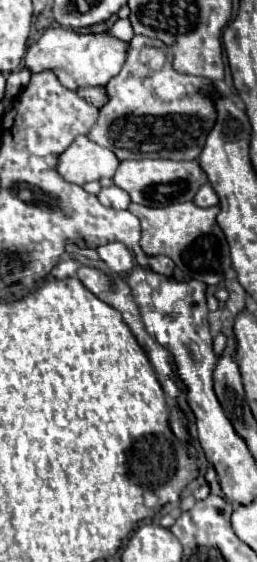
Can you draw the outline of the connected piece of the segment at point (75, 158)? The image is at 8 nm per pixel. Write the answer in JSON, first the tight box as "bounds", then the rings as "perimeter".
{"bounds":[57,136,119,186],"perimeter":[[[79,136],[73,146],[61,154],[57,170],[67,182],[81,186],[91,180],[113,178],[119,164],[109,148],[91,142],[87,136]]]}

